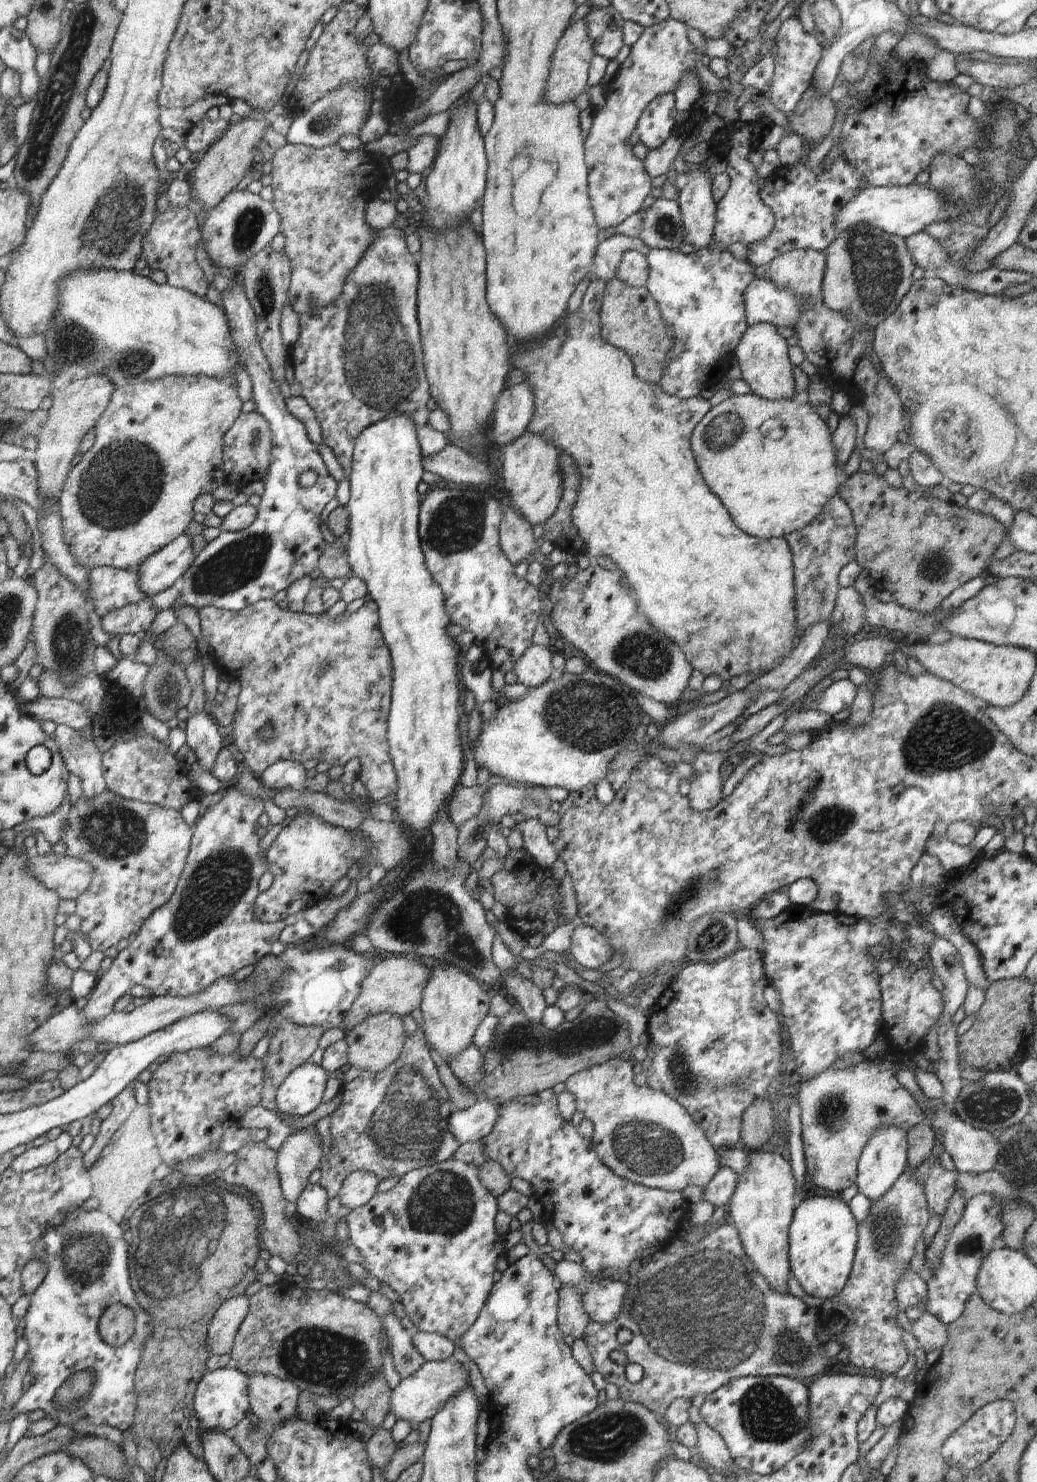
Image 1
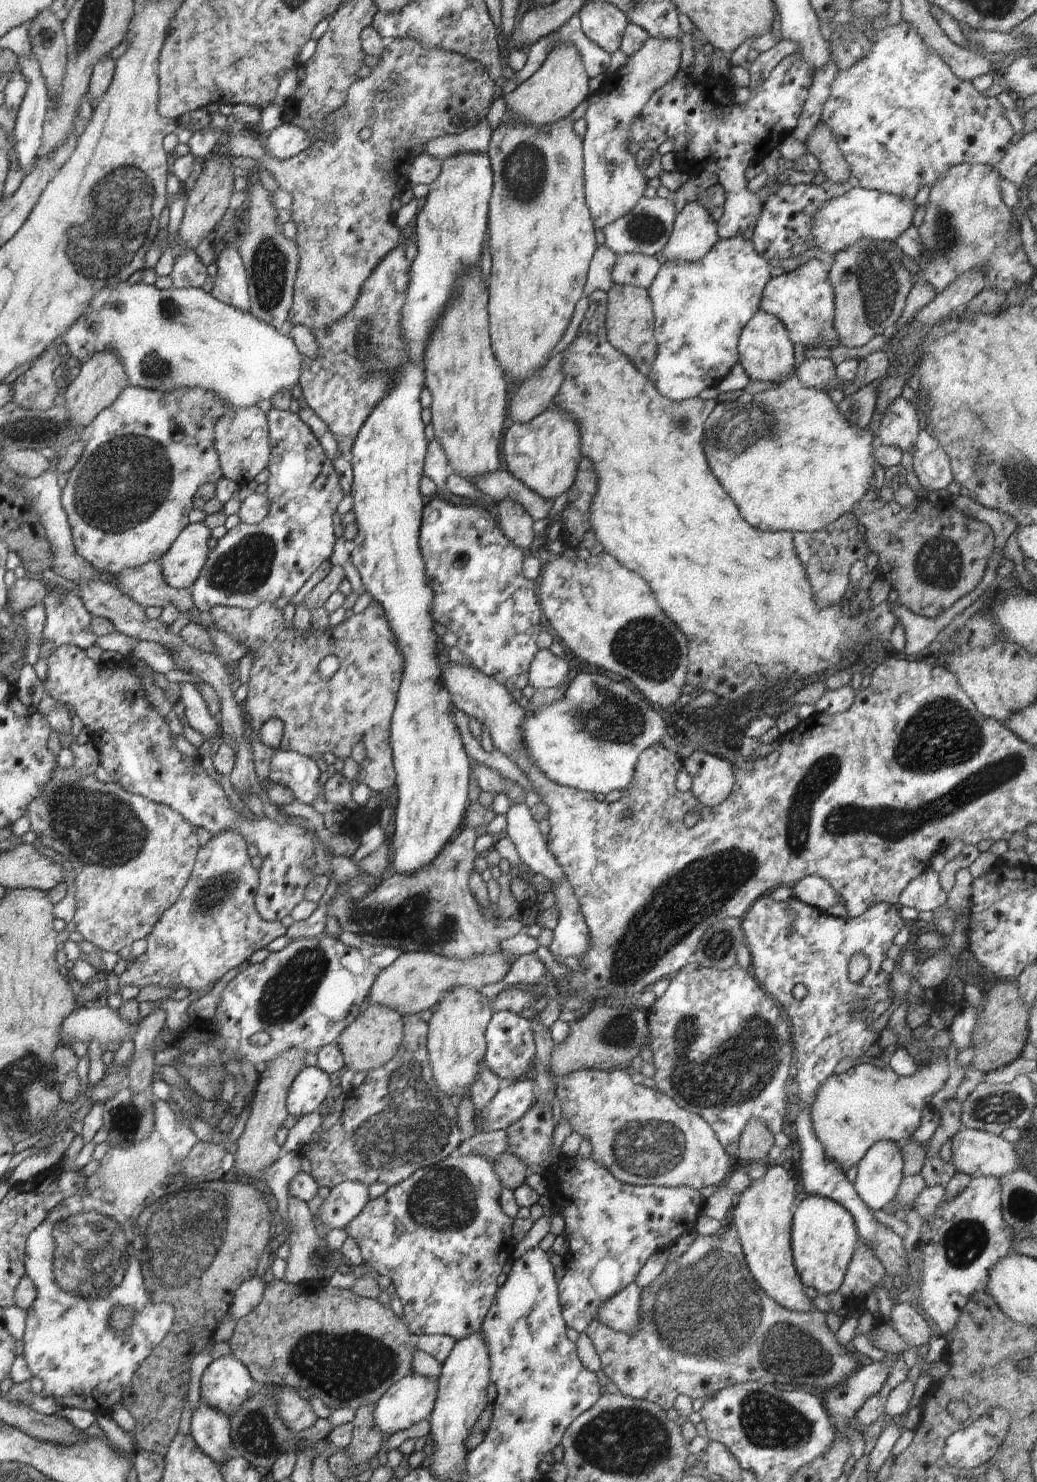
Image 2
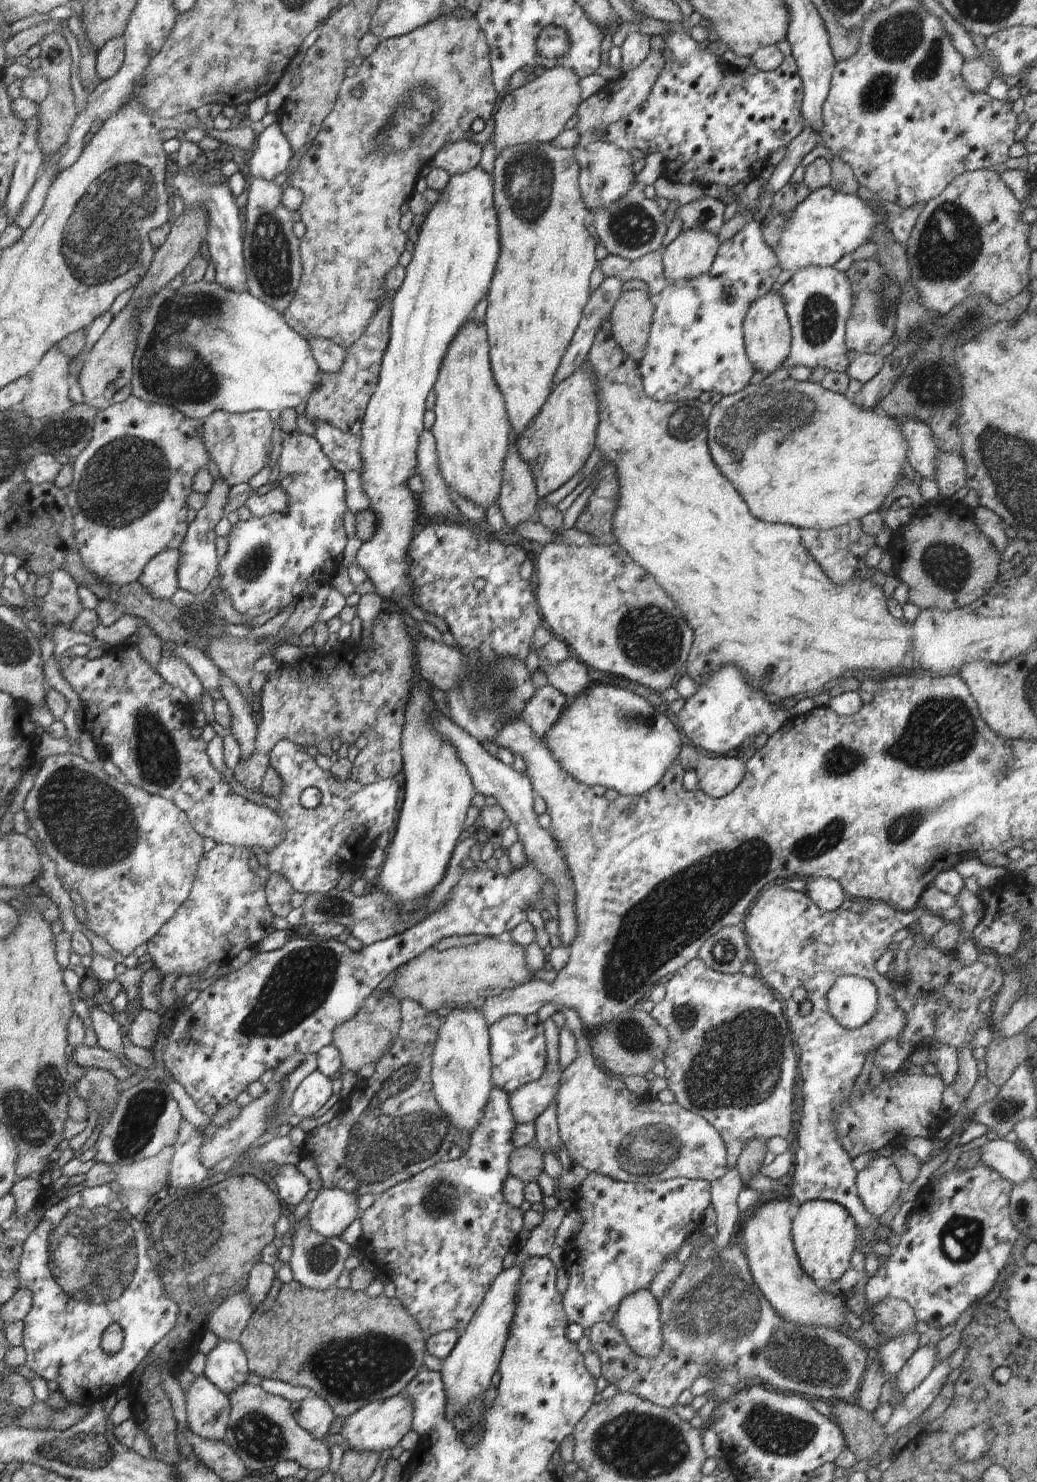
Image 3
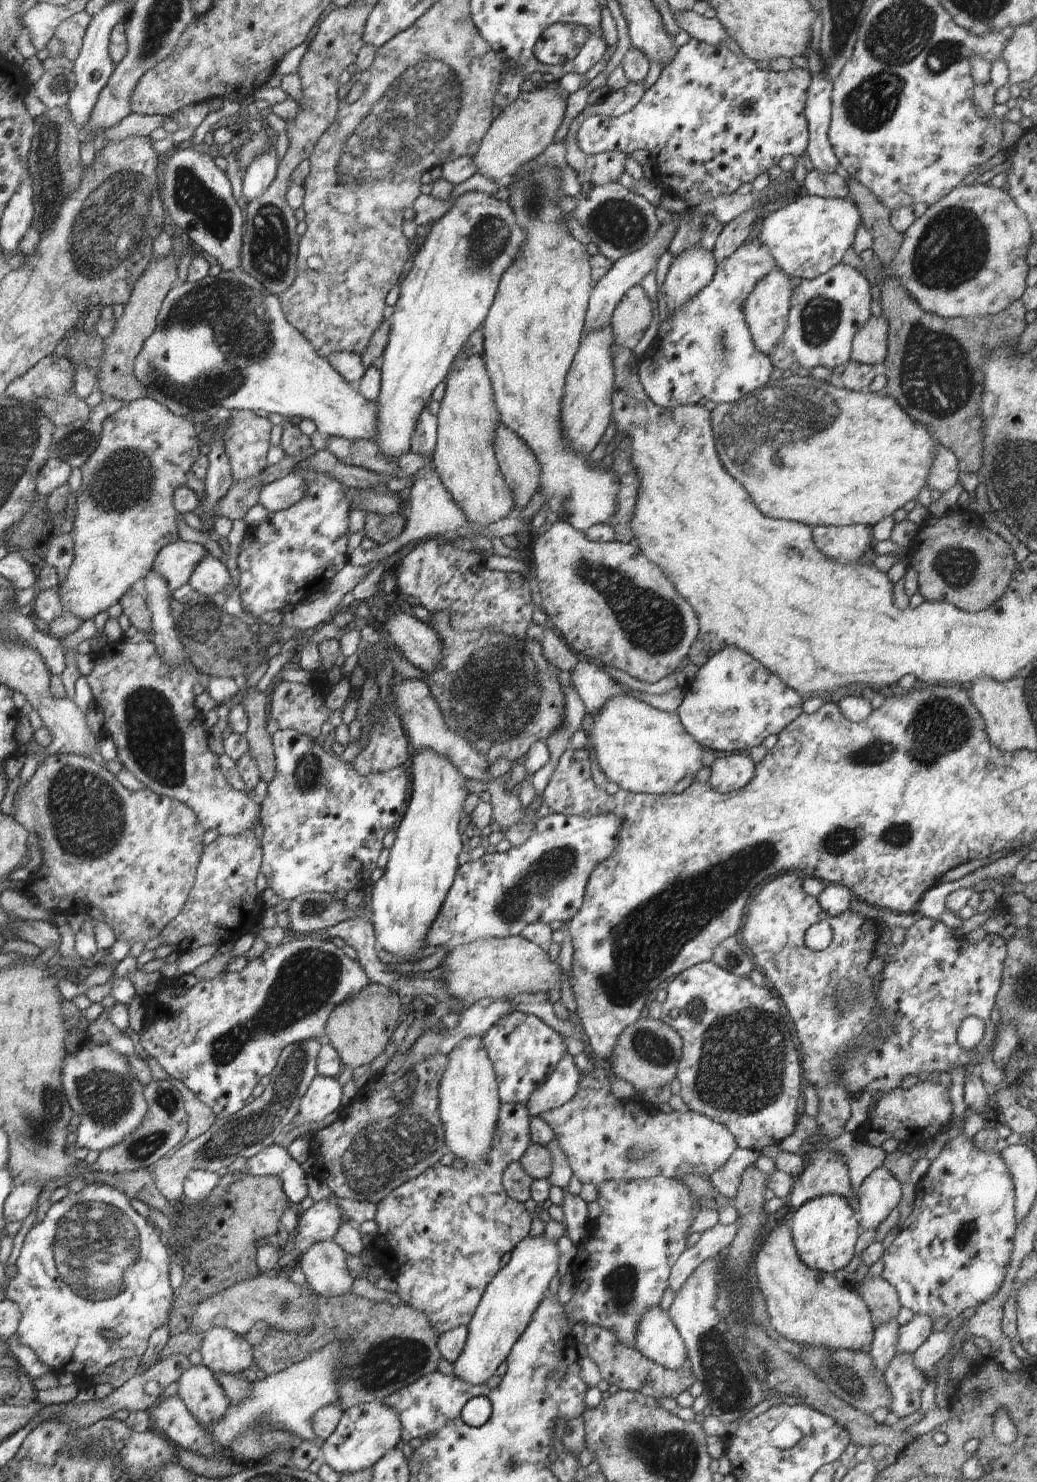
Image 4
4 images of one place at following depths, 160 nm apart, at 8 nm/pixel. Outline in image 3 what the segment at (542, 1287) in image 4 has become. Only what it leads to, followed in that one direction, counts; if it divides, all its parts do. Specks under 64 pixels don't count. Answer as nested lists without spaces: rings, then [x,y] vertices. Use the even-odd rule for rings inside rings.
[[[521,1256],[516,1264],[502,1272],[494,1279],[488,1289],[482,1304],[474,1313],[468,1326],[460,1334],[456,1346],[443,1360],[439,1373],[442,1375],[444,1390],[447,1392],[445,1416],[454,1418],[468,1403],[482,1398],[489,1389],[490,1380],[499,1370],[510,1324],[515,1315],[515,1298],[518,1283],[521,1277]]]

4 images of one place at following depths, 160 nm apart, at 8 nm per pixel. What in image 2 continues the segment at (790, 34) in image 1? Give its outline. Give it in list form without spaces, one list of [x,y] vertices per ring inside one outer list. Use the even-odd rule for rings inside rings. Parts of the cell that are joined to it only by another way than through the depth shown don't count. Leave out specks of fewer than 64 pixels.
[[[796,51],[794,54],[785,56],[782,59],[780,64],[776,65],[776,68],[773,68],[773,71],[770,73],[770,76],[754,90],[750,90],[750,98],[745,108],[739,108],[735,102],[735,90],[733,82],[728,79],[726,76],[726,71],[710,71],[706,73],[702,78],[695,78],[694,82],[689,82],[687,85],[683,85],[680,80],[674,78],[671,81],[668,81],[662,88],[656,89],[656,92],[652,93],[650,100],[644,105],[644,108],[638,113],[638,116],[632,120],[631,125],[629,126],[629,140],[630,142],[634,141],[640,148],[646,148],[646,150],[656,150],[660,144],[666,142],[666,140],[674,140],[674,152],[676,156],[676,162],[678,166],[678,171],[681,173],[686,173],[689,176],[696,175],[701,173],[704,170],[708,172],[714,172],[718,174],[719,183],[723,186],[723,189],[726,192],[726,204],[723,204],[723,209],[726,209],[726,212],[723,212],[722,217],[717,221],[717,235],[720,239],[731,239],[736,235],[740,235],[743,232],[746,232],[750,226],[756,226],[756,220],[752,220],[751,216],[755,214],[756,210],[752,202],[752,197],[749,196],[747,192],[747,184],[749,174],[746,171],[746,168],[750,166],[750,163],[760,164],[762,163],[763,158],[771,151],[777,148],[777,146],[782,142],[784,136],[788,133],[792,133],[796,128],[798,119],[800,118],[805,100],[807,99],[807,94],[809,93],[809,88],[813,76],[811,75],[811,66],[808,63],[803,61],[802,55]]]

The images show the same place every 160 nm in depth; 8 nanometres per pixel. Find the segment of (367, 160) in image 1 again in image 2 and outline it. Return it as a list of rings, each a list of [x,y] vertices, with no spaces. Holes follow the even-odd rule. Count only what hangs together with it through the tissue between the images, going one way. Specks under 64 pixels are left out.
[[[402,38],[402,40],[394,40],[394,42],[385,46],[378,58],[380,60],[379,64],[375,68],[372,68],[370,76],[363,79],[360,78],[360,80],[349,86],[347,102],[343,106],[346,107],[344,117],[337,120],[330,129],[330,140],[316,141],[298,155],[294,155],[286,160],[280,160],[266,152],[261,135],[251,128],[236,134],[228,131],[222,136],[222,140],[225,142],[225,148],[230,150],[231,155],[250,156],[250,158],[257,160],[258,166],[262,166],[262,168],[269,170],[273,174],[274,180],[276,180],[279,188],[292,195],[293,203],[289,210],[291,213],[291,221],[294,222],[296,226],[304,226],[304,228],[296,228],[298,234],[296,234],[296,238],[294,238],[294,240],[296,240],[296,246],[298,246],[298,250],[300,250],[300,252],[298,252],[298,254],[300,254],[300,264],[298,264],[298,274],[296,275],[293,286],[293,303],[290,307],[284,330],[288,330],[292,325],[302,325],[310,330],[319,330],[319,328],[335,323],[335,320],[342,319],[348,311],[352,310],[363,288],[364,280],[367,279],[367,276],[370,276],[373,268],[388,252],[392,251],[396,245],[400,244],[401,241],[406,241],[402,234],[400,234],[402,231],[395,224],[394,220],[396,215],[391,209],[390,201],[394,194],[401,194],[410,186],[408,169],[414,162],[416,156],[418,156],[417,151],[414,151],[413,148],[416,145],[425,143],[427,140],[460,132],[460,126],[454,126],[452,123],[452,118],[458,114],[464,114],[466,124],[468,124],[467,126],[474,126],[478,122],[478,116],[484,112],[484,108],[490,107],[495,100],[495,82],[491,79],[491,76],[488,75],[487,69],[478,61],[469,61],[467,58],[464,58],[464,55],[445,51],[444,49],[427,49],[414,39]],[[347,105],[349,105],[348,117]],[[362,128],[370,128],[370,130],[372,130],[372,135],[366,141],[360,139],[360,130],[362,130]],[[311,300],[316,300],[316,306],[310,306]]]

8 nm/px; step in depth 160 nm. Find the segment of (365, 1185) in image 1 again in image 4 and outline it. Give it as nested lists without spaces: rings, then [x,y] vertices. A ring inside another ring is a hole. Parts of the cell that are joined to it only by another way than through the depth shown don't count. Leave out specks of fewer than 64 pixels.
[[[332,1197],[313,1202],[299,1218],[294,1248],[301,1250],[300,1255],[314,1243],[332,1240],[339,1226],[348,1221]]]

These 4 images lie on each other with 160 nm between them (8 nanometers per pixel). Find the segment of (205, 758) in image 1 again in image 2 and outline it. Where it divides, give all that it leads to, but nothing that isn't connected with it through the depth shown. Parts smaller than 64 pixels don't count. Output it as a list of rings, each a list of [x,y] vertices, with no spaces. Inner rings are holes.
[[[178,683],[180,685],[180,698],[184,706],[185,724],[199,732],[206,740],[215,742],[221,737],[218,718],[208,710],[206,701],[200,691],[192,683]]]

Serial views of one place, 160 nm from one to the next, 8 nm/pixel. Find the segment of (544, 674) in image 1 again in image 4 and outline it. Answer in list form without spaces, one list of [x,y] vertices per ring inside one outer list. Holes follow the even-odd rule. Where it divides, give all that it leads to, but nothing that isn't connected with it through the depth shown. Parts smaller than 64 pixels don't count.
[[[582,658],[574,665],[570,674],[571,685],[585,704],[588,713],[598,712],[614,695],[628,695],[603,672],[601,665]]]

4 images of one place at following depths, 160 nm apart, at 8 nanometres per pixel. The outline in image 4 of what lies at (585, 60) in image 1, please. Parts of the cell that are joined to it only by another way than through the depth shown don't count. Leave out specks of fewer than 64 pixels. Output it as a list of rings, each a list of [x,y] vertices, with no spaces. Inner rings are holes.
[[[538,86],[534,92],[522,91],[502,113],[492,121],[481,140],[480,148],[472,157],[477,172],[493,181],[514,174],[522,164],[540,156],[550,144],[564,120],[567,102],[550,87]]]

